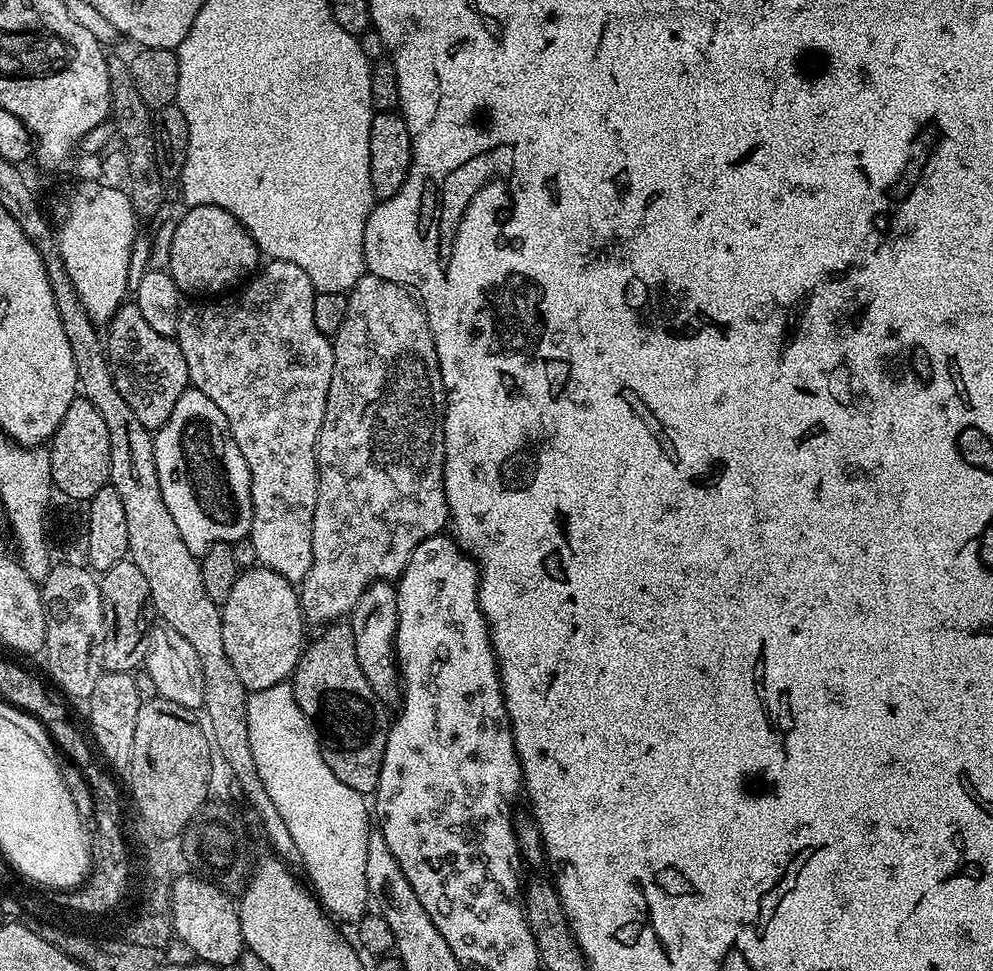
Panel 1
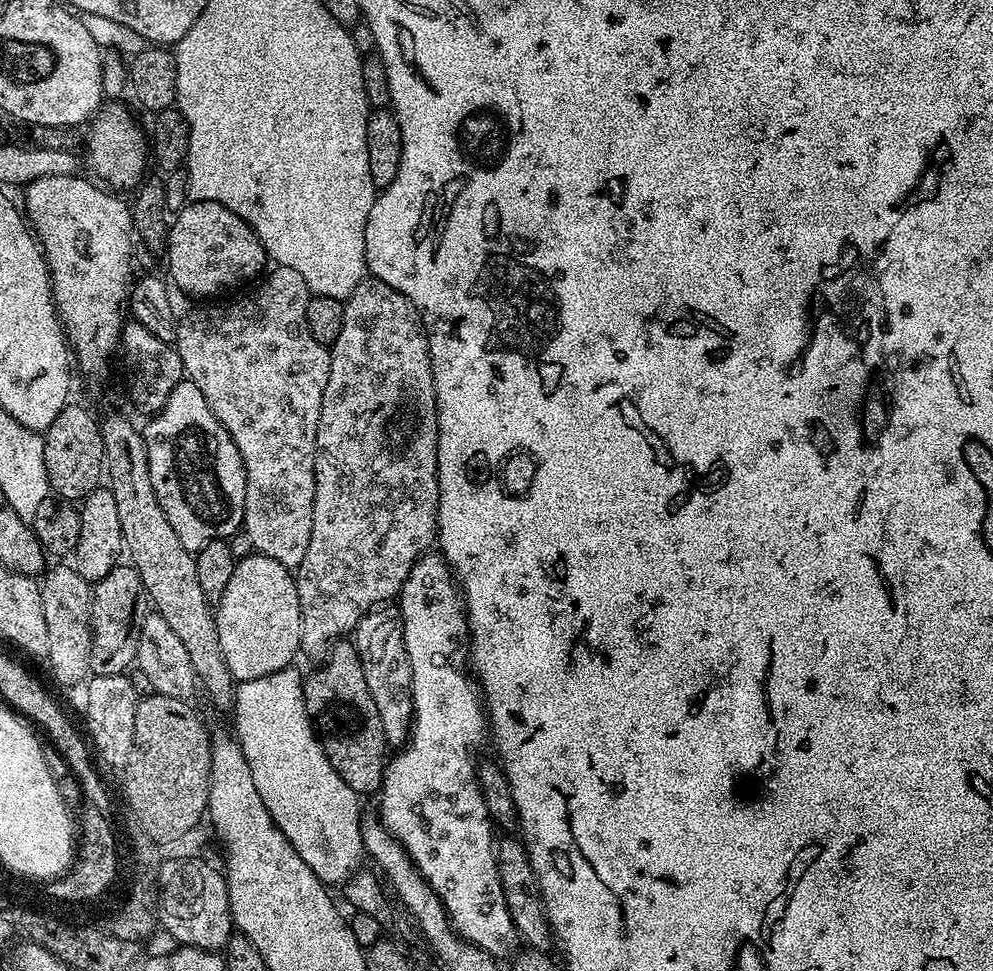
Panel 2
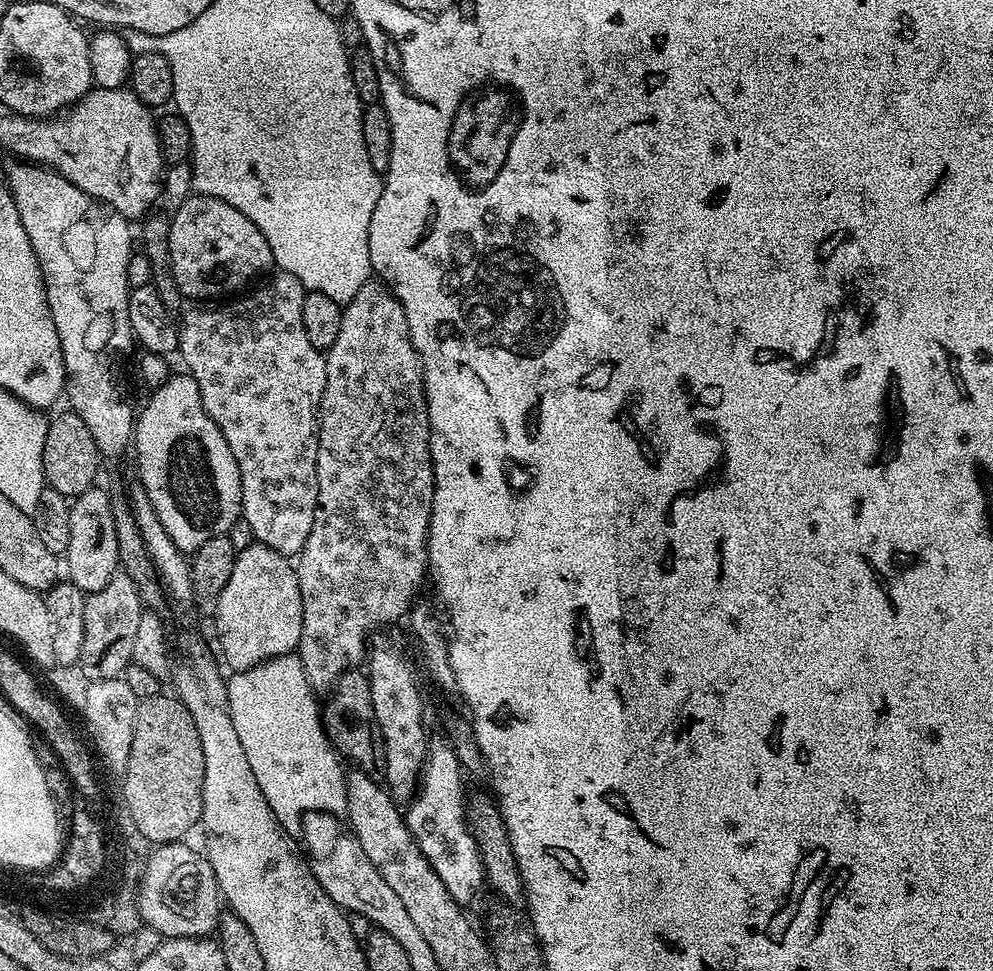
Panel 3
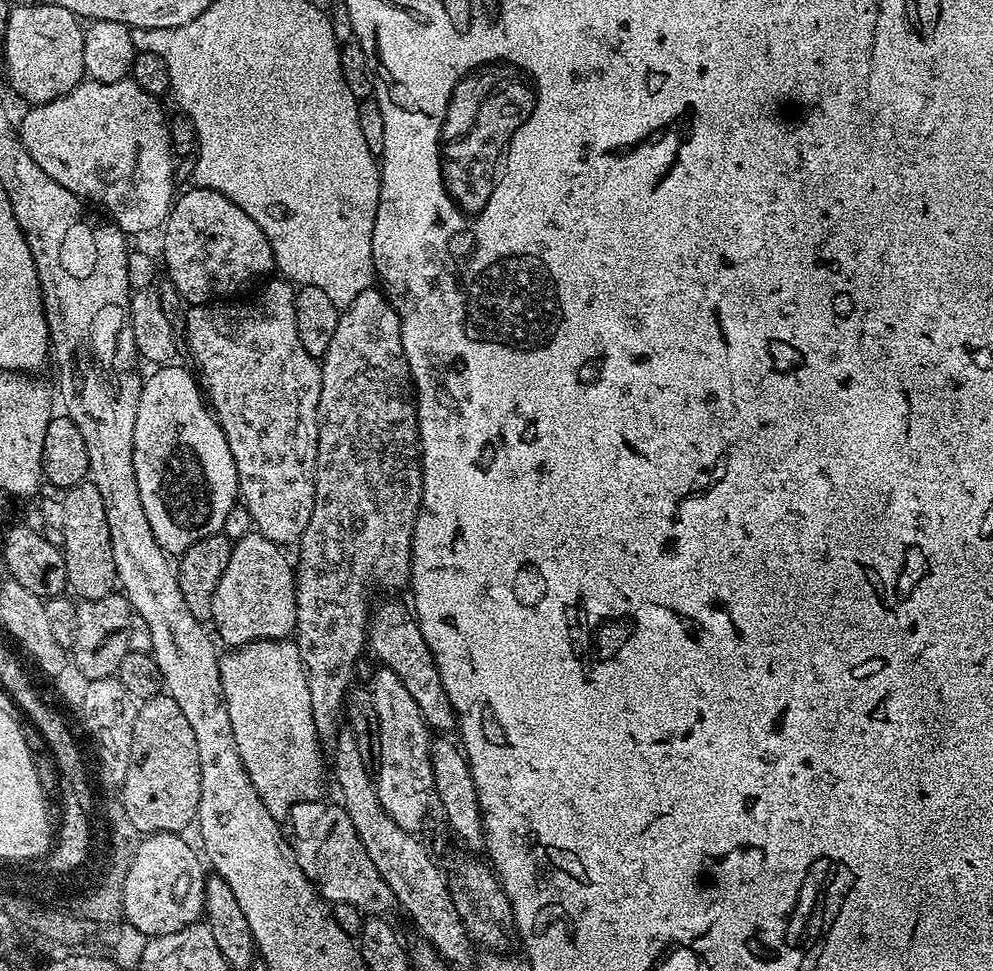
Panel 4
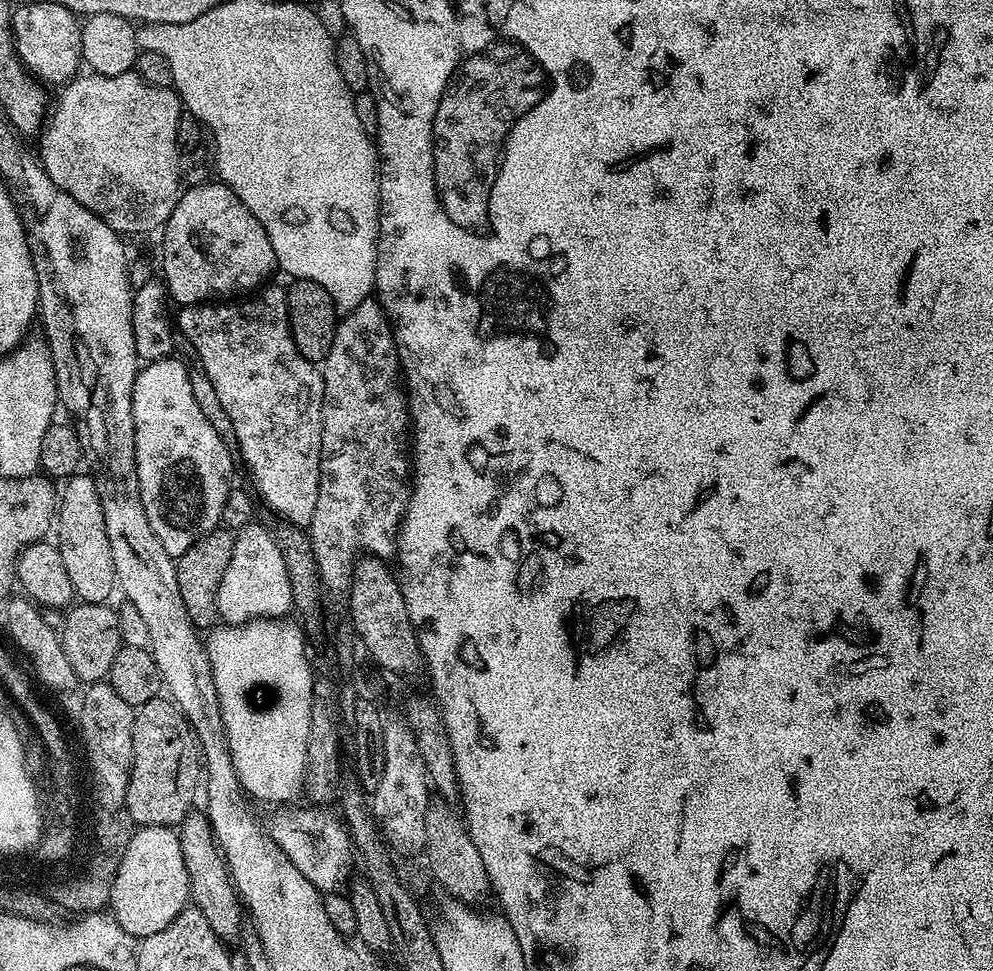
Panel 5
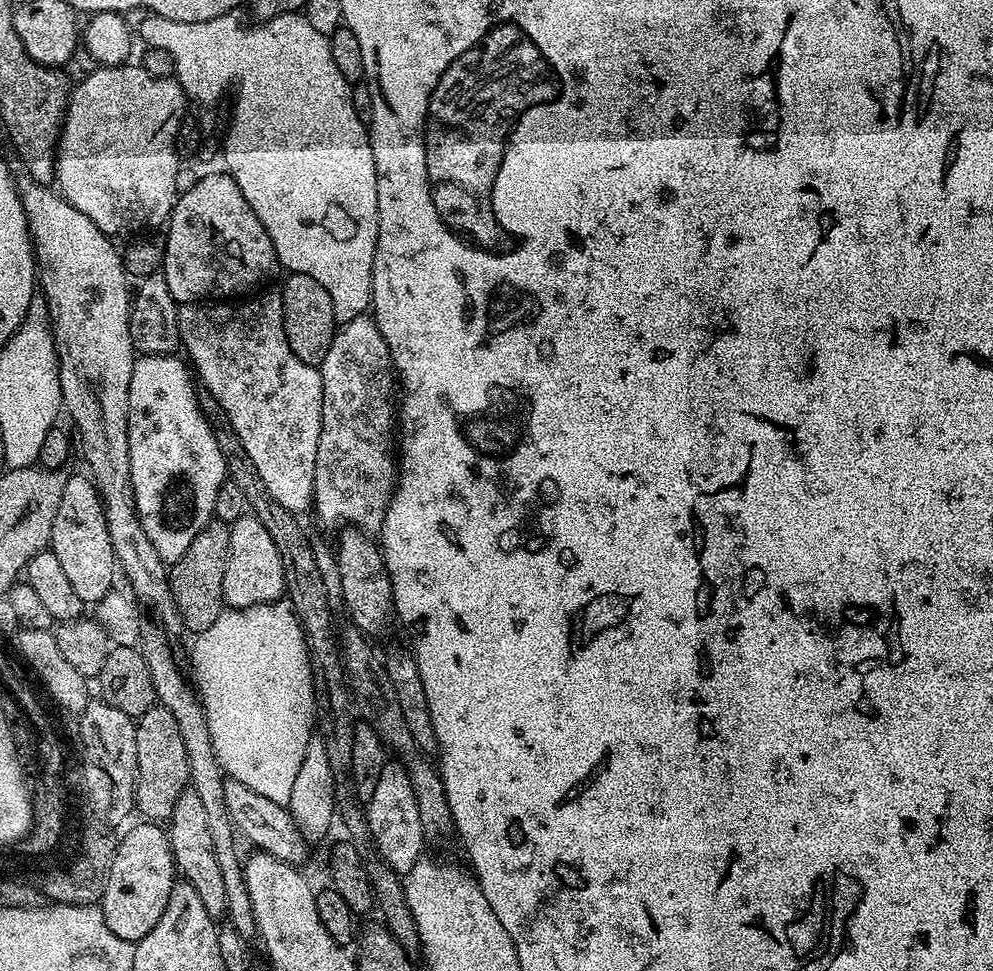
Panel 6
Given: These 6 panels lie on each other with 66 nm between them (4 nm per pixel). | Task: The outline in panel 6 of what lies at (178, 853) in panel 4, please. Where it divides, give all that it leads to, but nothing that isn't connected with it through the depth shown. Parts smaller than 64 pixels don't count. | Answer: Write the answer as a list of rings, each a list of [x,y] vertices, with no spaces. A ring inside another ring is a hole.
[[[136,828],[120,848],[108,893],[98,903],[104,911],[106,926],[110,926],[118,938],[133,942],[146,938],[146,934],[158,926],[158,918],[162,918],[166,902],[170,902],[172,886],[177,880],[176,862],[172,858],[168,834],[158,828]]]

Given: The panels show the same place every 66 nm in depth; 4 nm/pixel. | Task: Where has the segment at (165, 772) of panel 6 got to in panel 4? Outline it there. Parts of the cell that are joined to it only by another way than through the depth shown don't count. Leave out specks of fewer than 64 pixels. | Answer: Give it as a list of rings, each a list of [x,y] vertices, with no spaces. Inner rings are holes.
[[[167,694],[143,701],[134,718],[134,760],[150,760],[150,800],[128,800],[128,812],[140,828],[179,828],[192,815],[196,799],[202,794],[202,770],[198,766],[198,742],[194,730],[186,722],[178,702]]]

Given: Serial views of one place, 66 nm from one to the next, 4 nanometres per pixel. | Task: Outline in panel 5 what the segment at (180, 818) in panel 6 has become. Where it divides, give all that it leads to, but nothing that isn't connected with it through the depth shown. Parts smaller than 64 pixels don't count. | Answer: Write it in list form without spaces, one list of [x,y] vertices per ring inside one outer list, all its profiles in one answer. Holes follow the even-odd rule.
[[[193,810],[184,817],[180,824],[180,845],[182,858],[186,862],[186,874],[190,878],[191,903],[202,915],[210,930],[225,946],[232,946],[239,941],[240,931],[246,921],[246,912],[240,898],[236,895],[236,887],[232,885],[232,876],[228,873],[228,863],[220,855],[216,840],[212,837],[212,827],[203,811]]]

